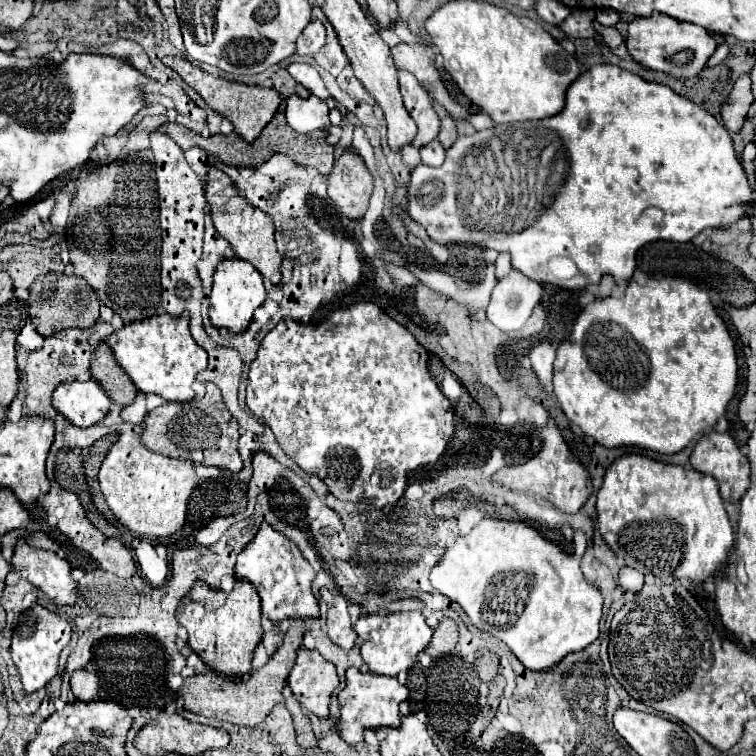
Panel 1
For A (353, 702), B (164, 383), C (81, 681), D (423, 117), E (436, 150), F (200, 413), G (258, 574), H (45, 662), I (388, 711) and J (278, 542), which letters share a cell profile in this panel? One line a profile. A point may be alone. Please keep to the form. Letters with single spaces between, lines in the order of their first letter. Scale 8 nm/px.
A I
B
C
D
E
F
G J
H

